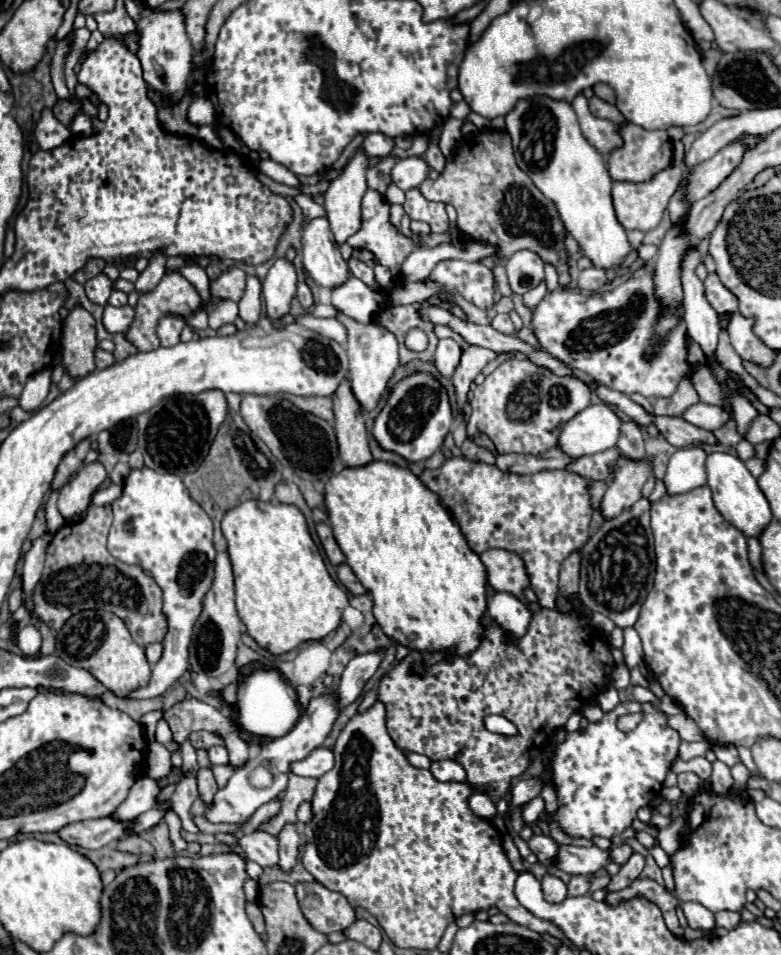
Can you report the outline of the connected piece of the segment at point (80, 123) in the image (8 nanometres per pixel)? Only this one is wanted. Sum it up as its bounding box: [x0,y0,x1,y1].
[70,113,92,135]

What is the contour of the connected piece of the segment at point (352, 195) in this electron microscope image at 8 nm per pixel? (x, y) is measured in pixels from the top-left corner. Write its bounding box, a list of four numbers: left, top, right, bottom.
[324,149,370,243]

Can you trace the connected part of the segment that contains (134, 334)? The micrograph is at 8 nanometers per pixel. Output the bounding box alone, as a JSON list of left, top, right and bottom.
[124,273,202,351]

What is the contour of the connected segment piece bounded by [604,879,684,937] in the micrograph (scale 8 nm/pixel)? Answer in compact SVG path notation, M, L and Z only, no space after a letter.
M636 879L630 887L626 887L622 891L608 891L606 897L604 897L604 903L608 903L608 905L620 905L622 901L630 901L632 897L644 897L644 899L652 901L662 911L668 929L676 937L682 937L684 929L680 927L680 923L676 919L676 905L680 901L666 887L658 885L652 879Z

